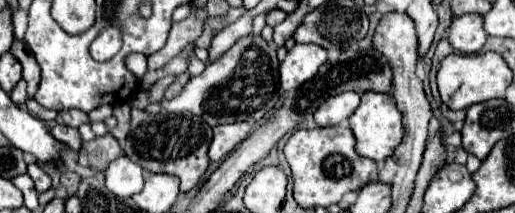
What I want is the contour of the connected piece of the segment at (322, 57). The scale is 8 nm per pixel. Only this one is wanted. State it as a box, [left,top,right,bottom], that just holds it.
[280,43,326,91]

